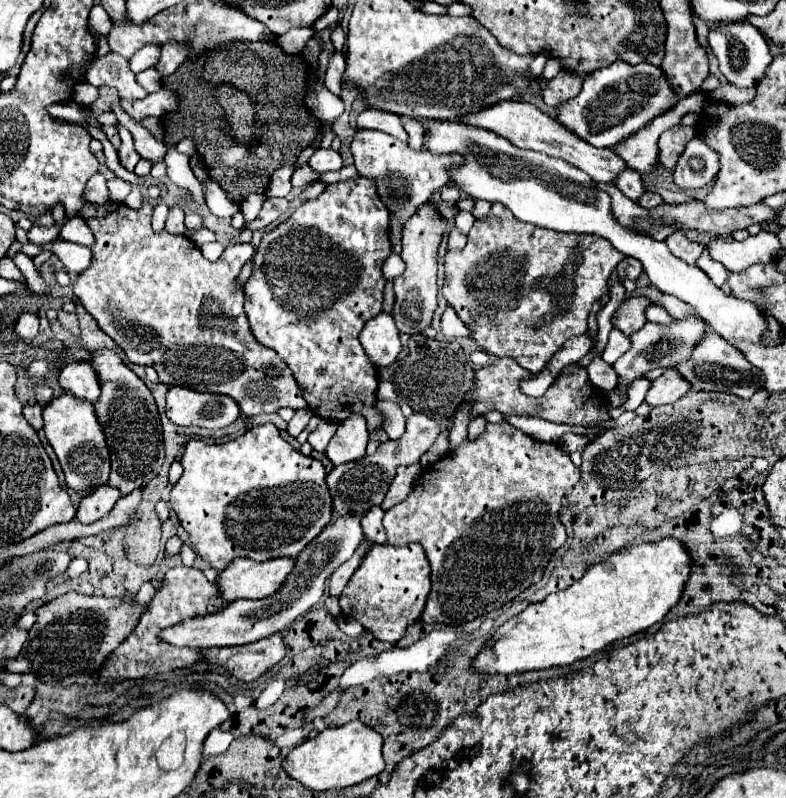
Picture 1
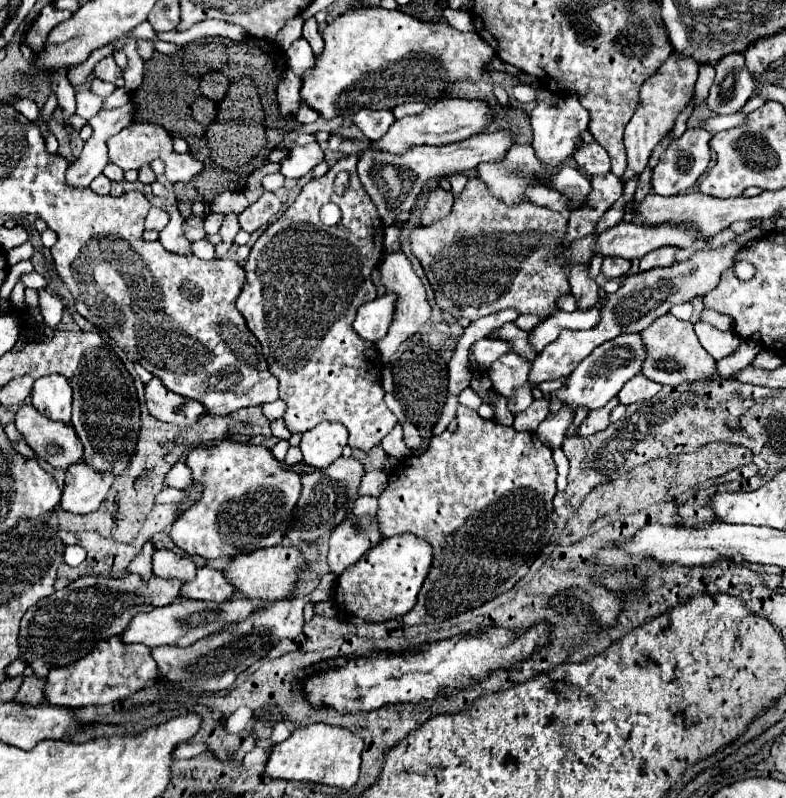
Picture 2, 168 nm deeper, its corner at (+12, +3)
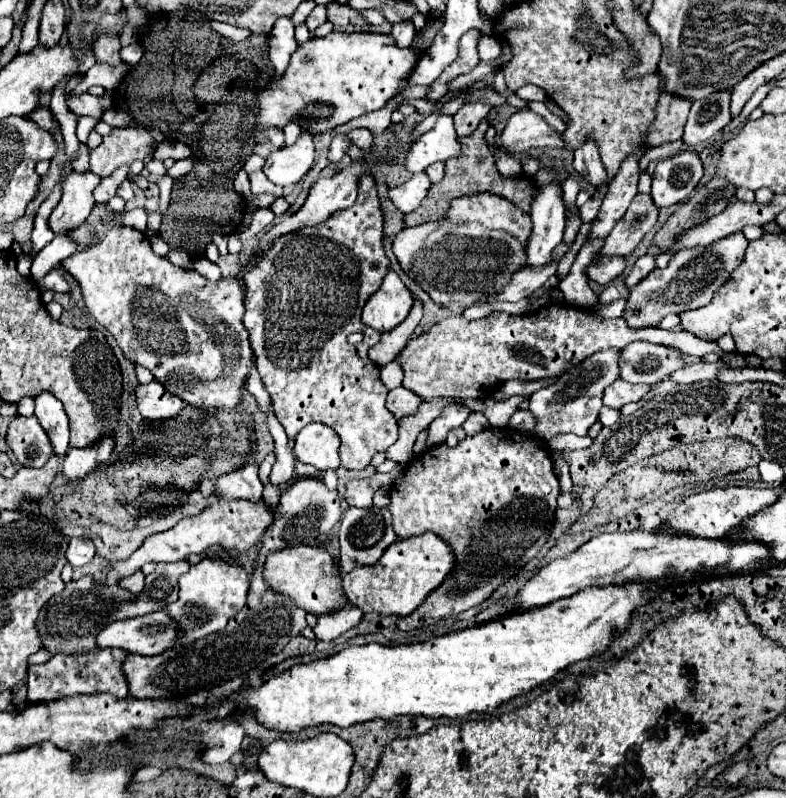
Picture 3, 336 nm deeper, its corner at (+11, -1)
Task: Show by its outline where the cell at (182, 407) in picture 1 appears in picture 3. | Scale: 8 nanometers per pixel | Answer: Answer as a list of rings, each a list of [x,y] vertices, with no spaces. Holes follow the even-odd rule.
[[[150,382],[150,384],[140,384],[136,388],[136,400],[138,400],[138,410],[146,420],[168,420],[180,414],[184,410],[184,402],[170,394],[160,382]]]

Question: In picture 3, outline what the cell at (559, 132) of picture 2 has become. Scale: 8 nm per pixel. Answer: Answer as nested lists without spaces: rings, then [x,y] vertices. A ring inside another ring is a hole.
[[[548,182],[536,190],[530,206],[532,238],[526,246],[528,266],[546,266],[552,260],[552,250],[562,242],[566,212],[562,202],[562,186]]]

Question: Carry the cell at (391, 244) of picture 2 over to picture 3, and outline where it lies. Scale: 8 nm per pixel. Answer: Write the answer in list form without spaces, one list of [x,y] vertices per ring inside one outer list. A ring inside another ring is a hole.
[[[390,270],[380,286],[380,290],[370,296],[362,310],[362,322],[378,332],[388,332],[396,328],[412,308],[412,294],[398,278],[394,270]]]

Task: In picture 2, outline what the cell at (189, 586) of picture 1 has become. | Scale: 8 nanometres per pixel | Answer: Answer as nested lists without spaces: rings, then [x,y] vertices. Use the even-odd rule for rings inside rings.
[[[119,636],[109,638],[107,642],[99,642],[93,652],[85,658],[71,662],[67,666],[53,666],[45,678],[45,700],[51,706],[65,708],[83,708],[91,704],[111,704],[123,700],[137,690],[141,690],[147,682],[157,678],[157,666],[151,658],[151,650],[141,644],[123,644]]]

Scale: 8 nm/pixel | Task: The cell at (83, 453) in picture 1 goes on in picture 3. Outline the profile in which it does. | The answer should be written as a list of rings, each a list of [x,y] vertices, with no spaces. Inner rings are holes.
[[[16,416],[8,428],[8,444],[14,452],[14,458],[22,466],[42,468],[48,458],[54,456],[48,434],[40,426],[36,416]]]

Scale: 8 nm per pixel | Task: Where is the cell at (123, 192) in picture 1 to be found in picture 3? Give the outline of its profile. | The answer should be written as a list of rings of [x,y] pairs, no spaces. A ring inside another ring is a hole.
[[[122,166],[122,168],[114,170],[108,178],[102,178],[100,184],[94,190],[96,202],[108,202],[110,198],[114,198],[116,196],[116,188],[120,186],[122,180],[126,180],[126,176],[128,176],[128,166]]]

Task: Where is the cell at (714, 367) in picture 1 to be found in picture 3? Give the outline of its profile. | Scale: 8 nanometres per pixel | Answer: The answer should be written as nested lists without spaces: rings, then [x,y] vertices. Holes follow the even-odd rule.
[[[632,342],[622,350],[620,378],[630,384],[654,386],[684,366],[688,364],[678,348],[656,346],[652,342]]]

